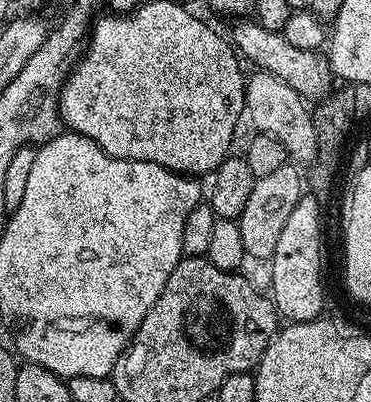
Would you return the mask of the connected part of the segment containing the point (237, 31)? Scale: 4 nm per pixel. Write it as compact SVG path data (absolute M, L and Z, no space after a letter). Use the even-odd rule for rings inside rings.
M238 19L231 25L234 26L228 32L229 40L245 60L247 57L255 65L255 70L276 75L276 79L288 83L288 87L295 89L304 99L321 99L335 88L336 78L331 73L329 60L323 52L292 47L282 33L268 31L254 19Z

